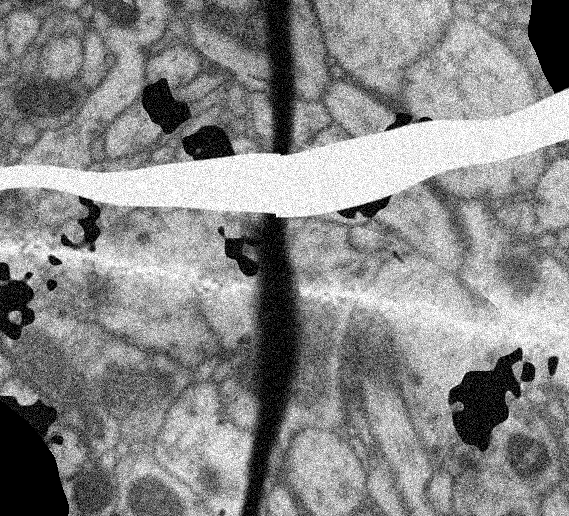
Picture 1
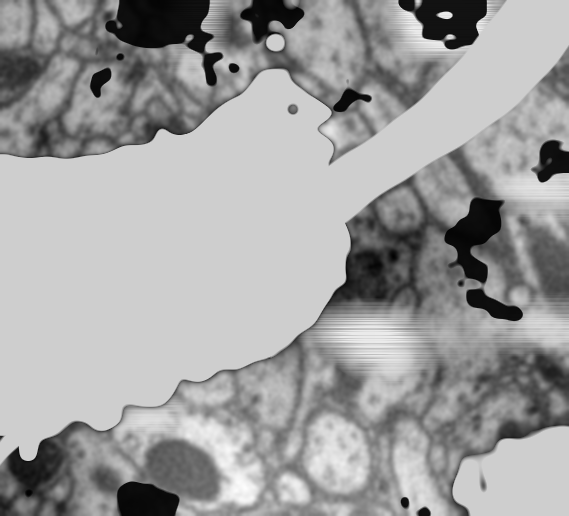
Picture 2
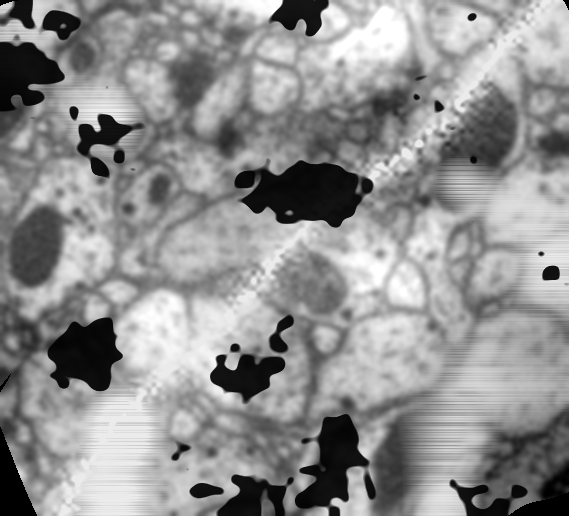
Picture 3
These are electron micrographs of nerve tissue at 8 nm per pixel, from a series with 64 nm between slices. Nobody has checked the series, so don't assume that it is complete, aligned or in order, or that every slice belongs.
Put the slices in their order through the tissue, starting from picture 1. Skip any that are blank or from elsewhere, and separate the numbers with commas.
1, 2, 3

